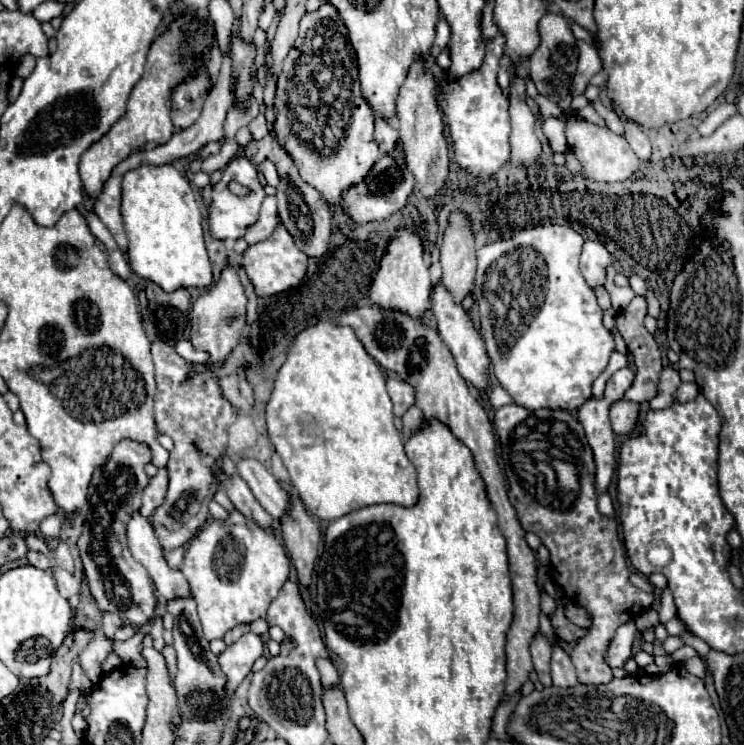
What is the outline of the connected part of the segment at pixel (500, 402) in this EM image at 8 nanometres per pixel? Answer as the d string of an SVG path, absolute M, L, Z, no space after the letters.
M495 385L495 387L489 391L489 399L491 399L491 405L493 405L495 409L513 403L513 397L511 397L501 385Z

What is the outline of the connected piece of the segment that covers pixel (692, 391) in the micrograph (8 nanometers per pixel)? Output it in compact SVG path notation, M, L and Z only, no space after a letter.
M683 382L677 389L675 401L681 401L681 403L683 403L683 401L691 401L691 399L697 397L697 393L699 393L699 389L697 389L695 383Z

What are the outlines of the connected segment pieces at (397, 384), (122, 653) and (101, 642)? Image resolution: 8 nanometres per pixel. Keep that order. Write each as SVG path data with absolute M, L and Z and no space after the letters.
M389 379L387 391L389 391L389 397L393 401L395 417L401 417L407 411L407 407L413 405L413 401L415 401L415 397L411 393L411 385L403 385L403 381L399 381L399 379Z
M139 631L139 633L135 633L129 641L123 641L123 643L117 643L117 645L115 645L115 653L121 657L123 663L135 665L135 667L145 667L145 665L147 665L147 661L145 661L143 655L141 655L143 637L145 637L145 633Z
M99 637L91 641L91 645L87 645L87 649L79 655L79 663L93 683L99 683L99 677L103 673L101 665L109 653L111 653L111 641L105 637Z

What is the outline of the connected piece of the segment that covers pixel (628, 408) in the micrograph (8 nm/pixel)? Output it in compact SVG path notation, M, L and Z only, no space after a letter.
M625 399L611 403L609 419L617 435L629 435L637 423L637 417L639 417L639 403L625 401Z

